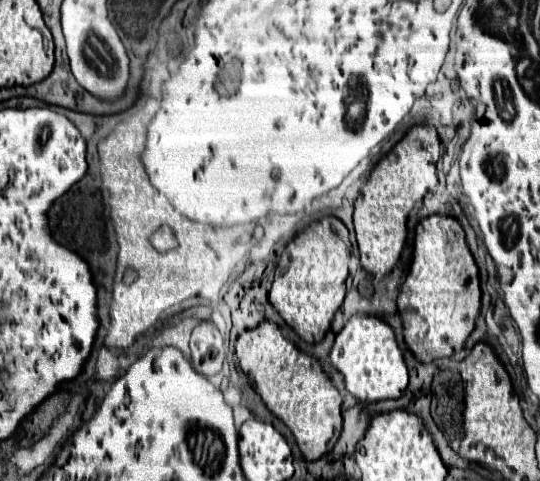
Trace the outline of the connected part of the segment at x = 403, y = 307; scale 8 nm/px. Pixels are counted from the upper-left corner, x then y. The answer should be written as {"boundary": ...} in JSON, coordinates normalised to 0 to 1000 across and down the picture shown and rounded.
{"boundary":[[[794,447],[780,455],[769,472],[769,509],[765,509],[765,543],[754,568],[754,580],[743,597],[735,622],[735,647],[746,667],[746,701],[754,721],[780,755],[798,755],[806,746],[835,742],[857,730],[865,701],[880,684],[880,659],[891,634],[891,605],[887,605],[887,559],[876,543],[876,530],[861,505],[857,472],[824,447]]]}

